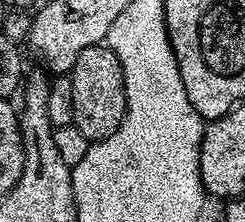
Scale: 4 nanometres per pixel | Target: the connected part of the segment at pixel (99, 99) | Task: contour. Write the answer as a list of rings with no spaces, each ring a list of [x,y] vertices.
[[[103,44],[89,46],[89,50],[77,54],[77,62],[73,62],[69,75],[73,82],[73,122],[77,130],[81,130],[89,142],[113,135],[127,112],[125,78],[117,54]]]

